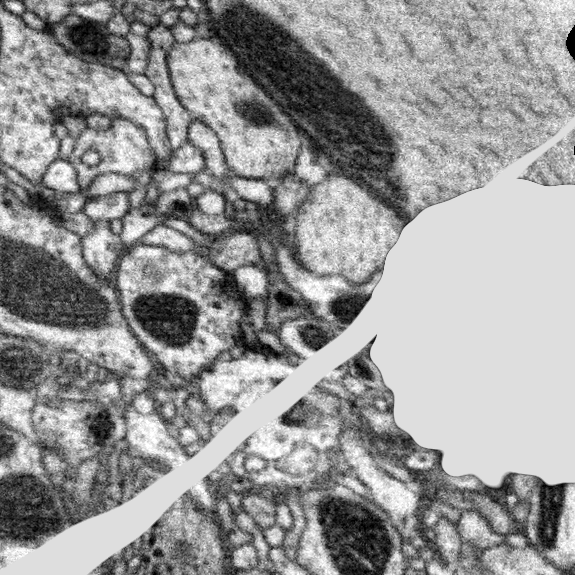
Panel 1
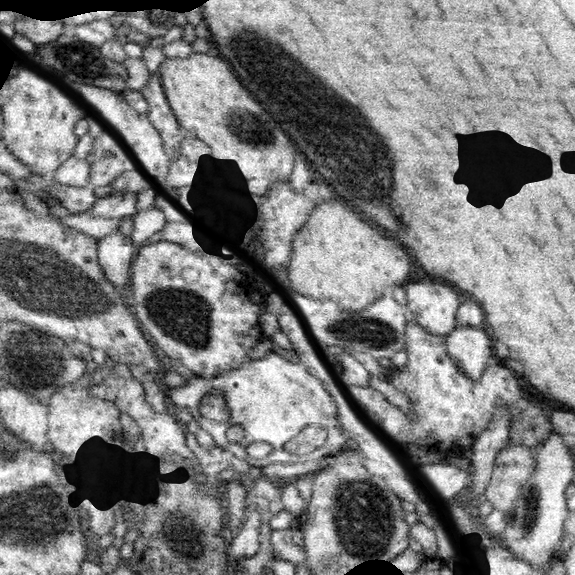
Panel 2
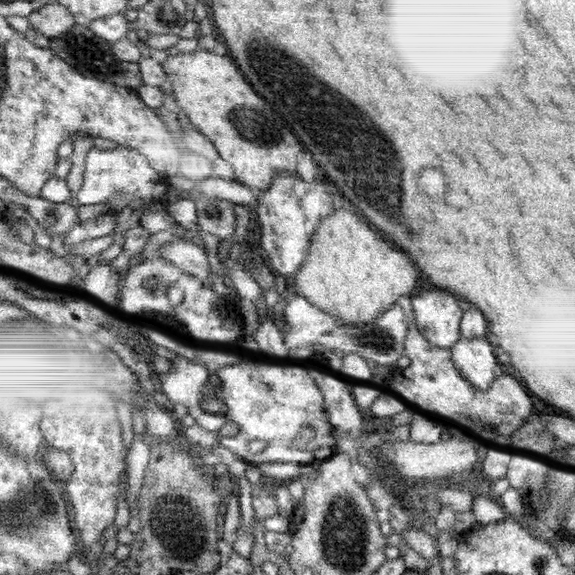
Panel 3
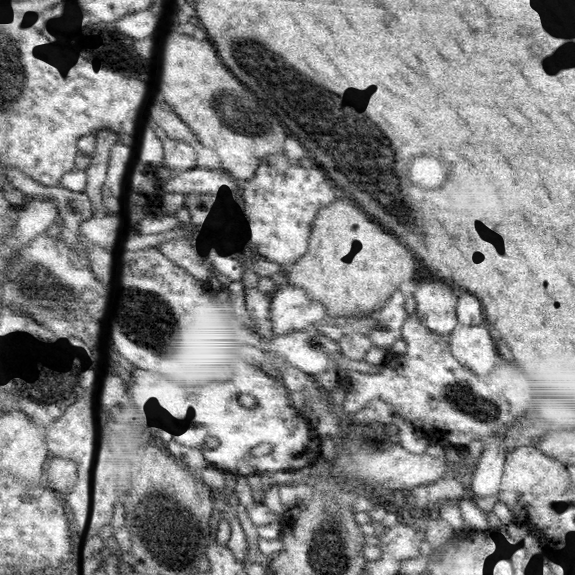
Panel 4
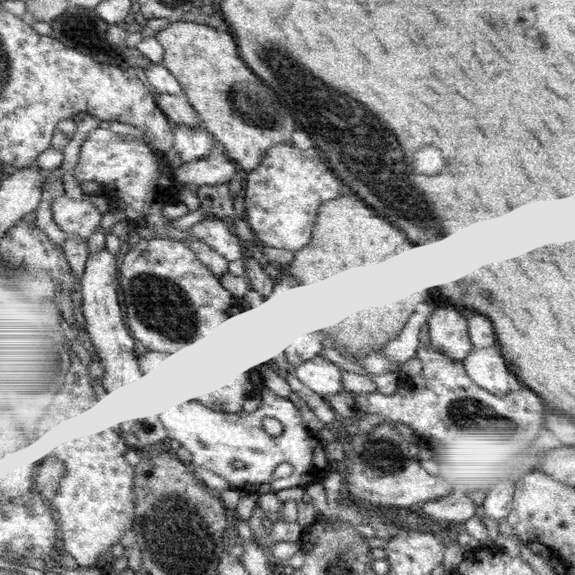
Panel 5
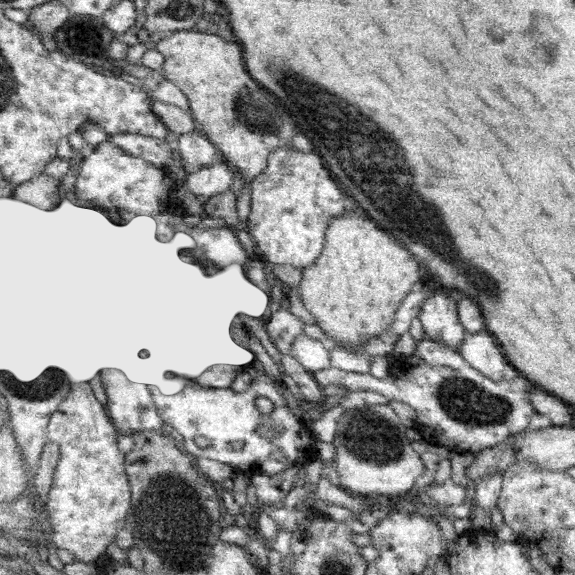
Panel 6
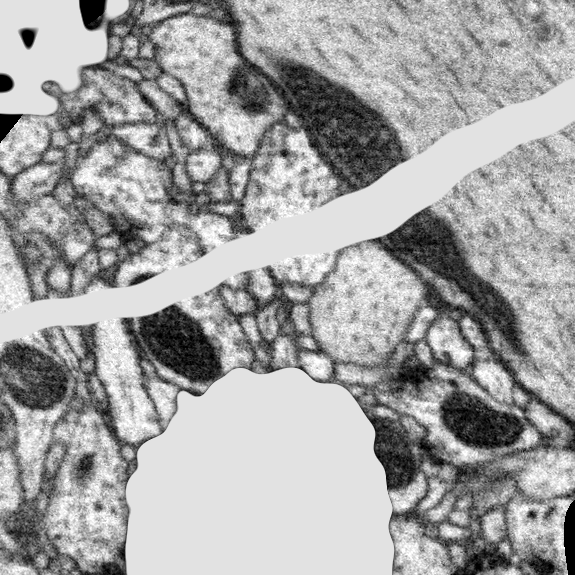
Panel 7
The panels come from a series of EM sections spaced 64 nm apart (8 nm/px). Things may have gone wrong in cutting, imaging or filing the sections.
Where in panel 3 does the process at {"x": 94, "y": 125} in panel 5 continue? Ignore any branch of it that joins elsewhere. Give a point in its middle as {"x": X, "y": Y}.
{"x": 84, "y": 143}

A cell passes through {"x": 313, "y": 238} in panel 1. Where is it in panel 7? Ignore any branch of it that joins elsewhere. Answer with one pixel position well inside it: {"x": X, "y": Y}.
{"x": 361, "y": 312}

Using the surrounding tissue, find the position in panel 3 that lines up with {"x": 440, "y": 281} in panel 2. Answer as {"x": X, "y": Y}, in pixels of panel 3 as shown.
{"x": 444, "y": 288}

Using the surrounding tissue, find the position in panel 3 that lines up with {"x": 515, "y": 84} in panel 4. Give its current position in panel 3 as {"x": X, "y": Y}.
{"x": 518, "y": 90}

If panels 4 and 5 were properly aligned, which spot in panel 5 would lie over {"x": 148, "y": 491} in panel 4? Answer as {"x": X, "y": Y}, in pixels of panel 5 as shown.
{"x": 162, "y": 506}

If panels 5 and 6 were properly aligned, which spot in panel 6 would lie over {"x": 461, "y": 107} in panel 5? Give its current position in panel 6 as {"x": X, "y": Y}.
{"x": 465, "y": 119}

